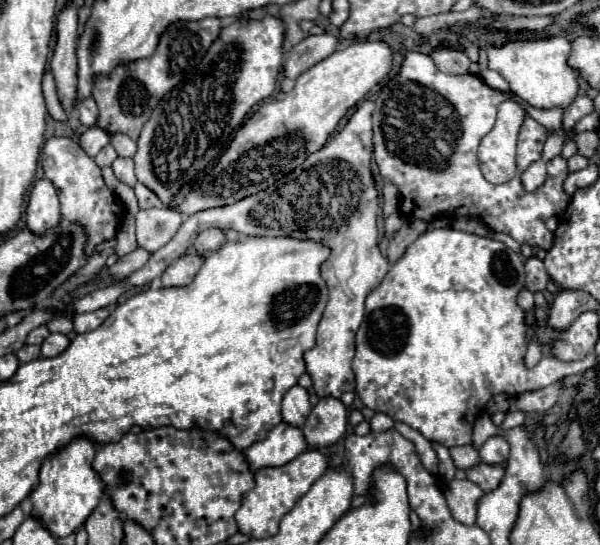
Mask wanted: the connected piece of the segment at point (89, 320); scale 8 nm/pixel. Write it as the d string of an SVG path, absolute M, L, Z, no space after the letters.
M97 309L91 313L81 313L81 315L73 315L73 327L77 333L87 333L97 329L109 315L109 309Z

